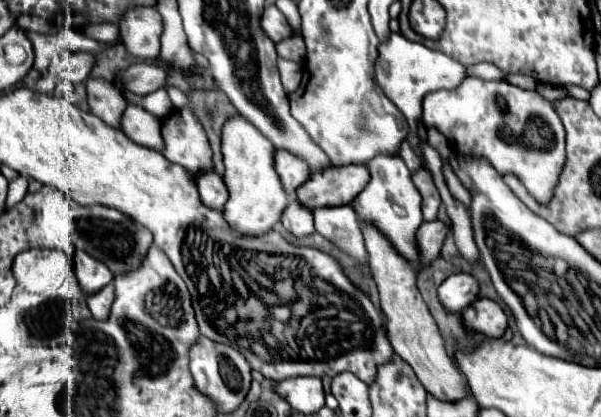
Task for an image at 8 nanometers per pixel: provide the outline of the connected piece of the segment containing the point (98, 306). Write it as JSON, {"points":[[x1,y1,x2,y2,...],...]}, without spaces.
{"points":[[113,283,105,285,103,289,99,289,97,293,91,293,87,295,87,307,91,311,91,315,95,319,105,319,109,309,111,309,111,301,115,299,115,293,113,293]]}

